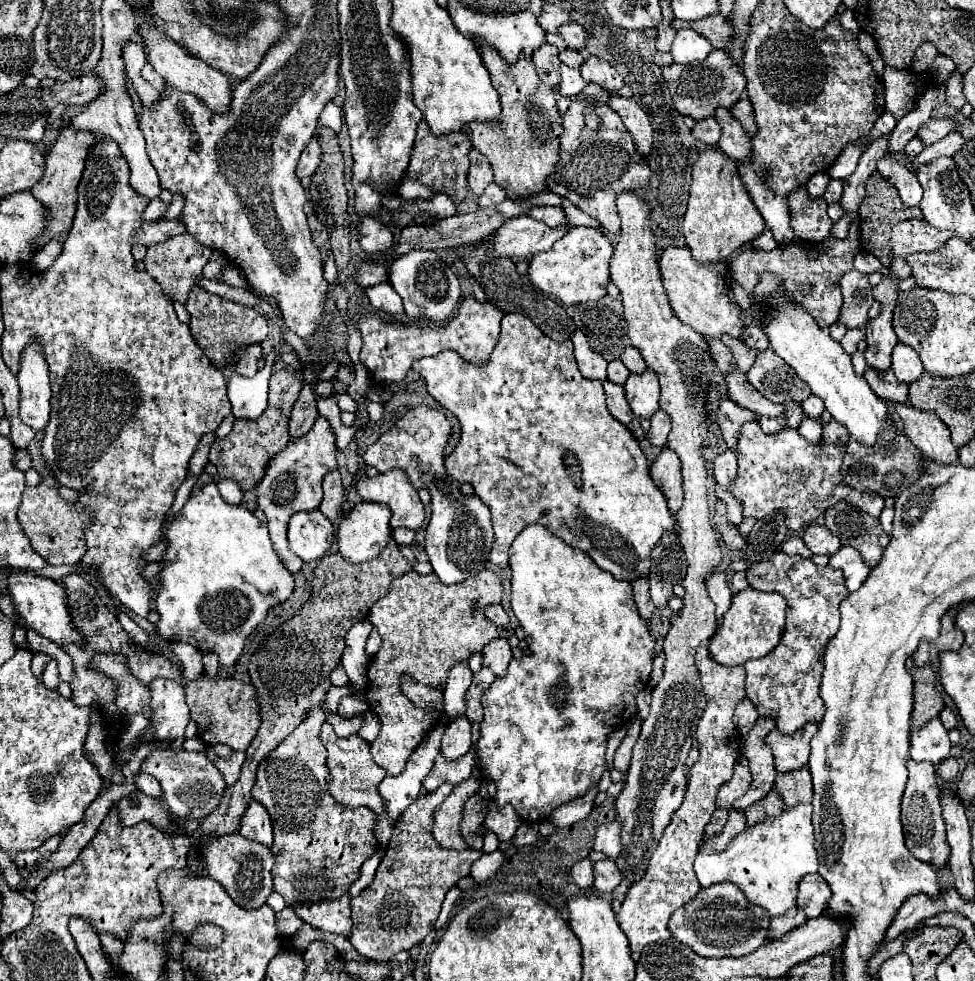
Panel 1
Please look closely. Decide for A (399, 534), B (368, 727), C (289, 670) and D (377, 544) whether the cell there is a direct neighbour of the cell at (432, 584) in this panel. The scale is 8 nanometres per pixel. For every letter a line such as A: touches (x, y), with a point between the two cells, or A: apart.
A: apart
B: touches (378, 724)
C: touches (386, 591)
D: apart

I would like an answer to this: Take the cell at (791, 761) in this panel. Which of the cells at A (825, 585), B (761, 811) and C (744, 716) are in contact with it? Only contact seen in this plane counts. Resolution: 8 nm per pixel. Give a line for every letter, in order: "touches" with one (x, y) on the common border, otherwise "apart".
A: touches (797, 730)
B: apart
C: apart

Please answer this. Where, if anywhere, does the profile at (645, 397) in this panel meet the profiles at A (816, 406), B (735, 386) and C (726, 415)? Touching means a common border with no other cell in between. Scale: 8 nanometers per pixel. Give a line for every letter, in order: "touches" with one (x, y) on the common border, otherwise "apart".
A: apart
B: apart
C: apart

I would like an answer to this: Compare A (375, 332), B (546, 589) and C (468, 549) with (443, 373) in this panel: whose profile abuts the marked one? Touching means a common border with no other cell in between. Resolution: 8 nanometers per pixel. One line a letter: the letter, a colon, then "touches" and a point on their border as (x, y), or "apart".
A: touches (460, 355)
B: touches (567, 545)
C: touches (490, 522)

